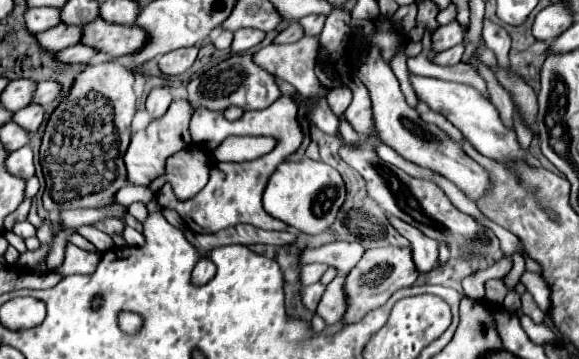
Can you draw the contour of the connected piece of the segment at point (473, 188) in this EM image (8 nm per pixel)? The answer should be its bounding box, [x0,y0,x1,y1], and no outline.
[357,50,487,200]

